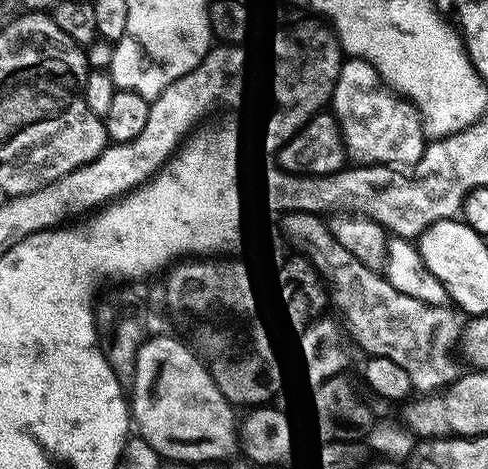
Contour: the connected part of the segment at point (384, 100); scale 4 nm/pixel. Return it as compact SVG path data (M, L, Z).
M361 58L345 61L341 83L354 84L350 92L350 112L362 127L362 140L371 161L391 166L417 165L425 154L428 136L424 131L424 121L417 108L407 97L397 93L368 61Z

